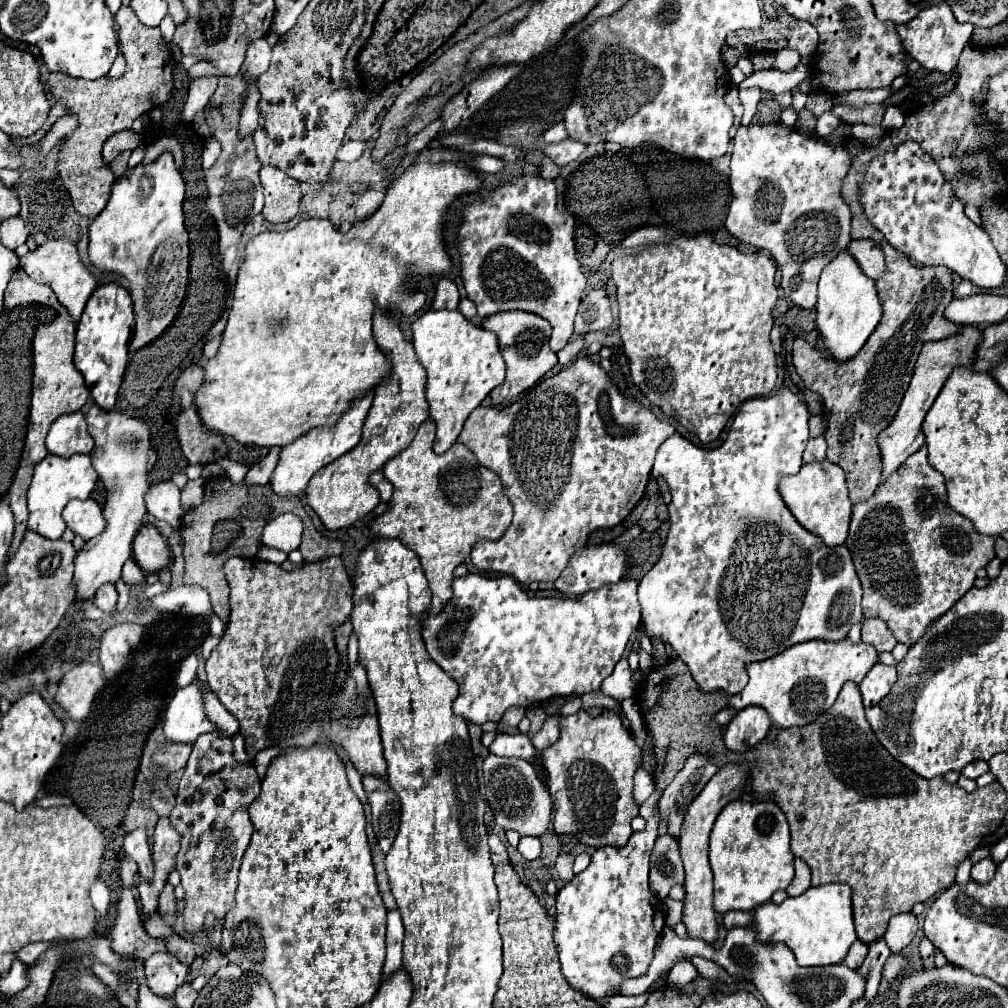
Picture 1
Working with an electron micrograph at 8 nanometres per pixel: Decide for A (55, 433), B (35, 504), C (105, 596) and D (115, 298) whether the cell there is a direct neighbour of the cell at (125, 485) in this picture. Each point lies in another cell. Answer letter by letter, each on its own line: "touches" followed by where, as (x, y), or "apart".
A: touches (89, 433)
B: touches (93, 466)
C: touches (99, 587)
D: touches (102, 408)

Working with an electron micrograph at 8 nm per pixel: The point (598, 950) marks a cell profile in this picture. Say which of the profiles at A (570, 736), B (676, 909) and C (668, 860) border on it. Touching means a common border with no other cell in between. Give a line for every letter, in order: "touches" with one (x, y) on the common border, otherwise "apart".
A: touches (615, 845)
B: touches (664, 913)
C: touches (649, 871)

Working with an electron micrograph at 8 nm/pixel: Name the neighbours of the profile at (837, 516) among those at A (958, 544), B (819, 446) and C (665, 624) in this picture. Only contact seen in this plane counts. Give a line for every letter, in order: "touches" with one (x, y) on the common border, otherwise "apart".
A: touches (849, 523)
B: touches (814, 461)
C: touches (795, 517)

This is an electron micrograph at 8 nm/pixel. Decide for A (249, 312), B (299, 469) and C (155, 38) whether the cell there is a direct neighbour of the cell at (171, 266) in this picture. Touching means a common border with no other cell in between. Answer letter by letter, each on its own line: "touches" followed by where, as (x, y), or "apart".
A: apart
B: apart
C: touches (107, 201)

